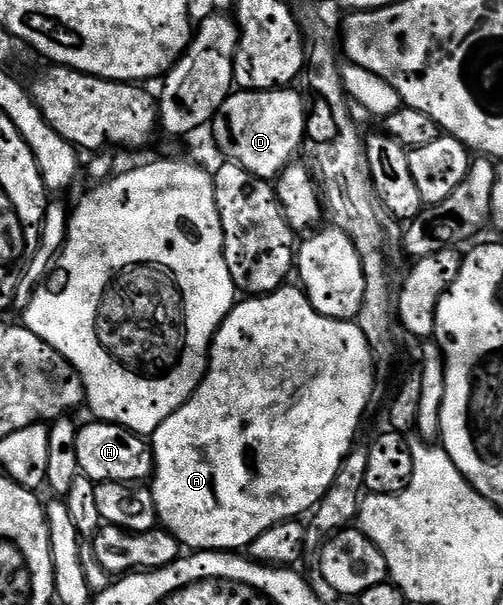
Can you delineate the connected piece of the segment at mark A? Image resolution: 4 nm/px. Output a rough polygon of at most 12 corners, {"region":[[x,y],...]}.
{"region":[[285,284],[233,305],[151,434],[159,524],[244,551],[311,514],[378,378]]}

